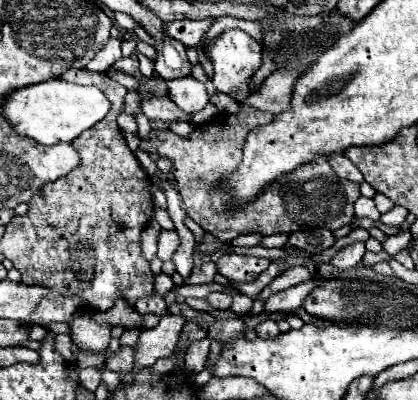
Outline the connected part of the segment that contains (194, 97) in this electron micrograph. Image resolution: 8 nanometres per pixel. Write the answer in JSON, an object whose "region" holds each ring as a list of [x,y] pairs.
{"region":[[[182,77],[166,81],[172,101],[184,111],[184,113],[196,113],[202,111],[208,105],[208,93],[204,83],[196,81],[194,77]]]}

